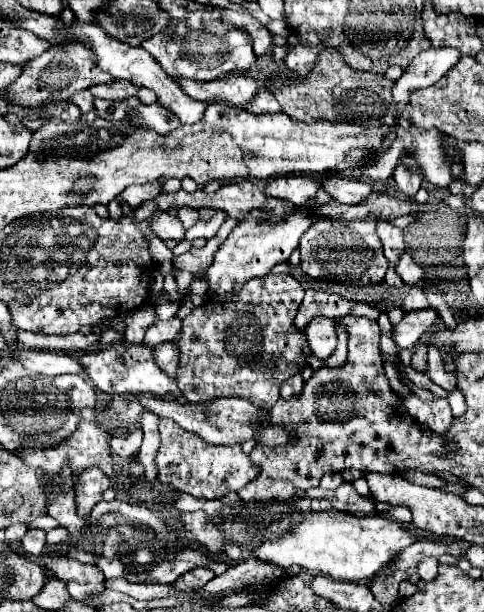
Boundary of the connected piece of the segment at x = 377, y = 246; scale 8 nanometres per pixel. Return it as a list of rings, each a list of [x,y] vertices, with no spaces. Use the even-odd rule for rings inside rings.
[[[323,221],[309,227],[307,235],[299,241],[301,249],[301,267],[309,277],[315,279],[327,279],[327,277],[339,277],[339,279],[361,279],[359,285],[367,285],[367,281],[379,283],[385,277],[385,271],[389,263],[383,257],[381,243],[375,235],[375,223],[373,221],[355,221],[355,223],[333,223],[327,225],[329,229],[323,229]],[[333,227],[333,229],[331,229]],[[363,227],[363,229],[359,229]]]

